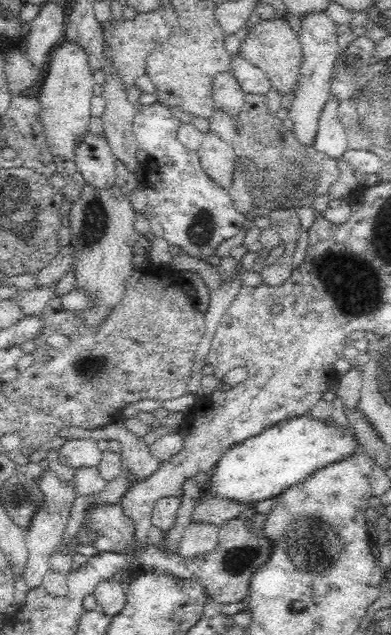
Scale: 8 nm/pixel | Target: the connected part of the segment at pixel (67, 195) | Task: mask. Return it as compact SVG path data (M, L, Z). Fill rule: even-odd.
M63 39L50 50L48 73L42 79L42 86L37 96L41 106L41 123L44 127L46 143L57 167L57 174L64 180L62 195L64 201L74 203L82 195L85 181L75 164L78 140L89 132L90 99L94 96L93 72L88 66L86 53L77 44Z

